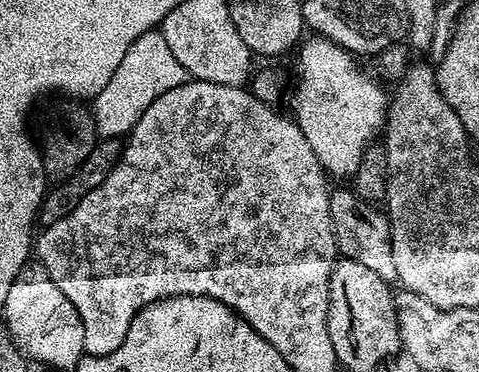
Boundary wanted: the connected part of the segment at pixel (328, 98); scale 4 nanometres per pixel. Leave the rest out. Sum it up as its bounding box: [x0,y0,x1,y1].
[292,37,388,180]

